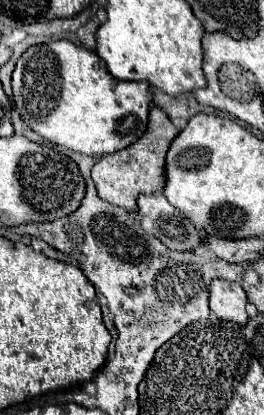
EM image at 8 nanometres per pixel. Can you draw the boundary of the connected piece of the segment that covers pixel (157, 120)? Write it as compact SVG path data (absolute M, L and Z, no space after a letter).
M152 108L148 132L140 140L136 140L132 146L128 146L124 150L102 156L94 164L92 180L98 188L98 196L114 206L128 210L128 212L136 212L138 210L136 200L140 194L154 194L164 188L164 184L166 184L166 172L164 172L166 152L168 152L172 140L178 136L178 132L180 130L170 122L170 118L160 108Z

